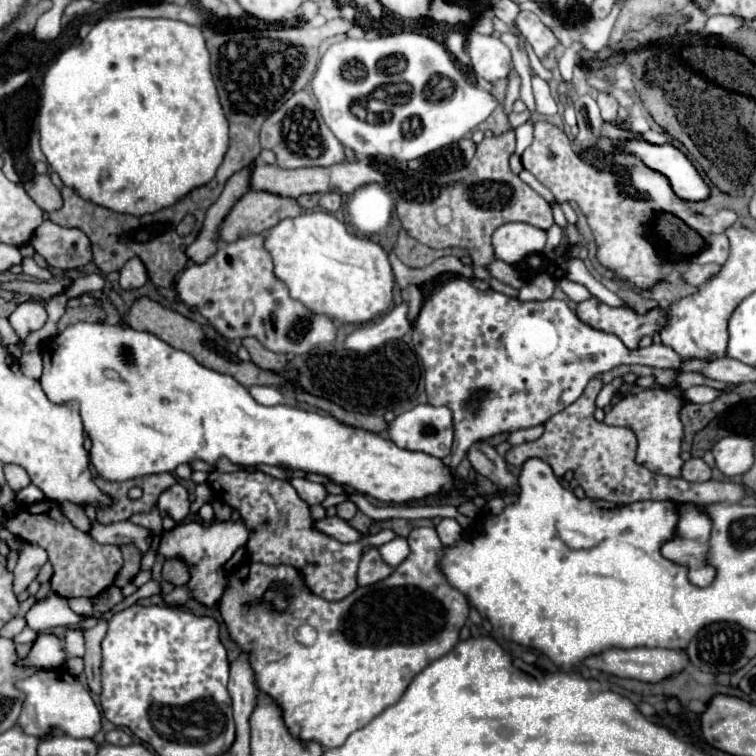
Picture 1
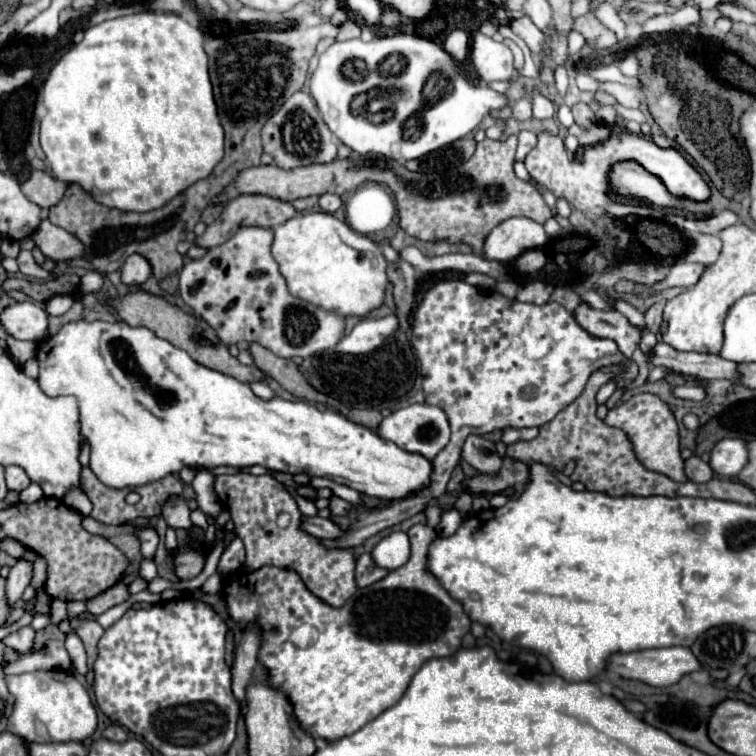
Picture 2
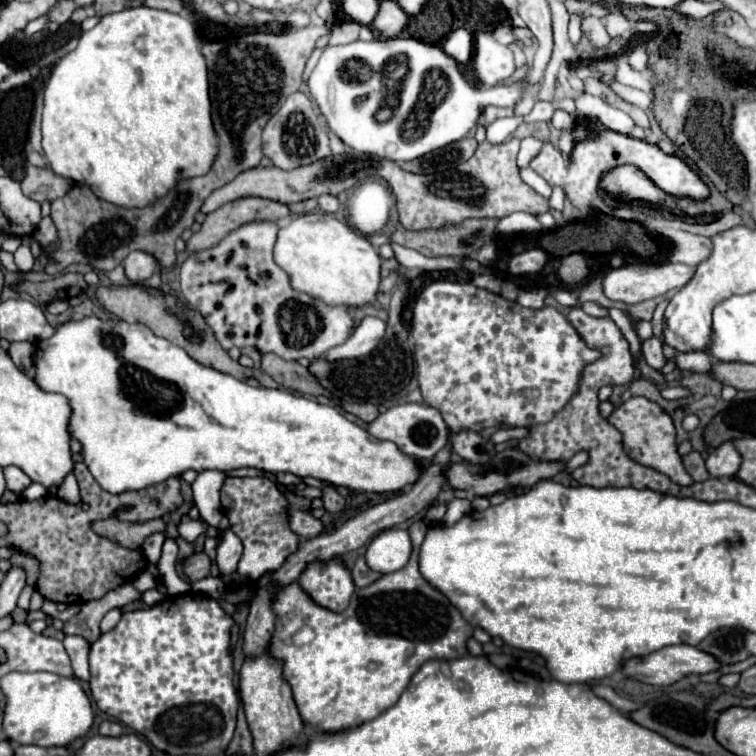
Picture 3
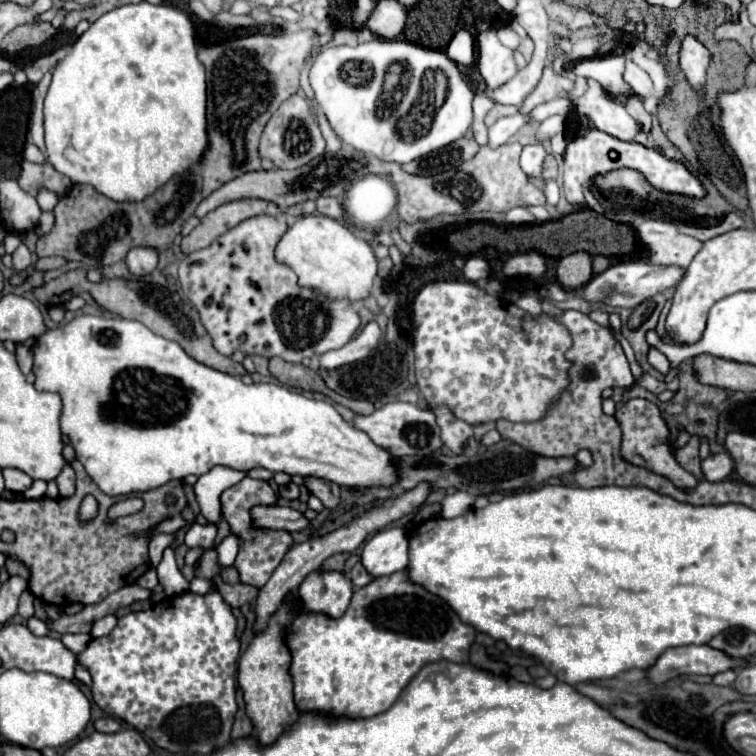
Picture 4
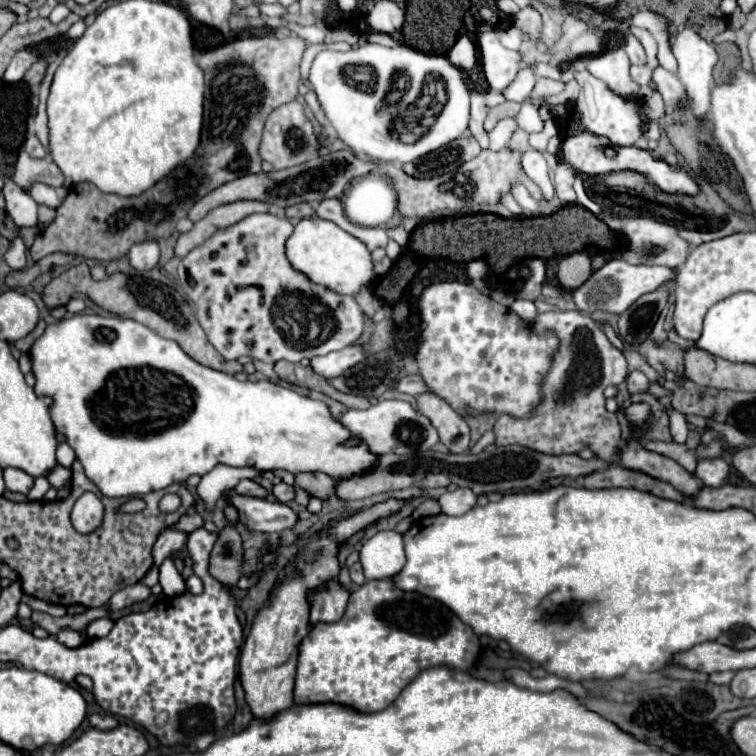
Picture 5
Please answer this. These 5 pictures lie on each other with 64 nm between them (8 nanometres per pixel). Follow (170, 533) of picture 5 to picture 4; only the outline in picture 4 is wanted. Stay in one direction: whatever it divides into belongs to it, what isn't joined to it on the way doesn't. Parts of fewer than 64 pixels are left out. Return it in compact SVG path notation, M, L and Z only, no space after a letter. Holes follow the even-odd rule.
M158 532L152 536L150 540L150 562L152 566L158 566L158 562L162 560L162 552L174 544L174 534L164 534L164 532Z

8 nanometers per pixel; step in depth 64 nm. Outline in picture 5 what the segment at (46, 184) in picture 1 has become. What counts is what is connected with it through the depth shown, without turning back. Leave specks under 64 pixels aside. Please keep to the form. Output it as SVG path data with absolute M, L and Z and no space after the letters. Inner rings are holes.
M24 150L16 158L12 180L24 190L30 190L30 186L34 182L42 182L48 186L64 184L64 176L62 176L60 168L50 158L32 158Z

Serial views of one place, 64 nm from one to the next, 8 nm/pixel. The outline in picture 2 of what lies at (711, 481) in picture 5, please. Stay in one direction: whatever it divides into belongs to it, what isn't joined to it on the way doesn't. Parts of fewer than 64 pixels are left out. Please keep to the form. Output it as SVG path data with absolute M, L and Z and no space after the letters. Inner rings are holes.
M738 438L720 440L710 452L710 468L714 470L714 474L734 478L748 462L748 450L744 448L744 444L746 442Z

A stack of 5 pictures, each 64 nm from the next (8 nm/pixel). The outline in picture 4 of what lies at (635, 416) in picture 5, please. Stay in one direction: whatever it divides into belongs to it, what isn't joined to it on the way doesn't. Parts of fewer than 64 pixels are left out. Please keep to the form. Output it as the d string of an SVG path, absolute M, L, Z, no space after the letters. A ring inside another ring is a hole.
M642 398L628 400L622 408L616 410L616 420L620 422L622 428L622 458L634 466L642 466L654 474L660 474L668 478L676 488L688 490L698 484L698 478L694 478L690 472L686 472L674 458L668 446L668 428L666 422L662 420L658 408Z

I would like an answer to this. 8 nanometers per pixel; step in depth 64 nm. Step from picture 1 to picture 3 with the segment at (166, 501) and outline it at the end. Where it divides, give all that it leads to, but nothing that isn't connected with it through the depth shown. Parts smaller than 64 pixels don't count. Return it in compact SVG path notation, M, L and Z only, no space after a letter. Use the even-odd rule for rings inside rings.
M188 516L182 518L182 522L178 524L178 532L180 532L180 536L182 536L186 542L194 542L200 534L212 536L212 538L218 534L216 528L208 526L206 522L194 522L194 520L190 520Z

